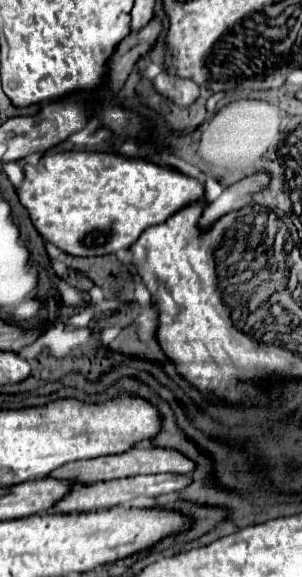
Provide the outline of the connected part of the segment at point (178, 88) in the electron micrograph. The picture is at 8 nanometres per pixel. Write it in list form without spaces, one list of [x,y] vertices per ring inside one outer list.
[[[165,71],[153,79],[153,87],[159,95],[181,107],[189,107],[199,99],[199,87],[193,81],[169,77]]]

